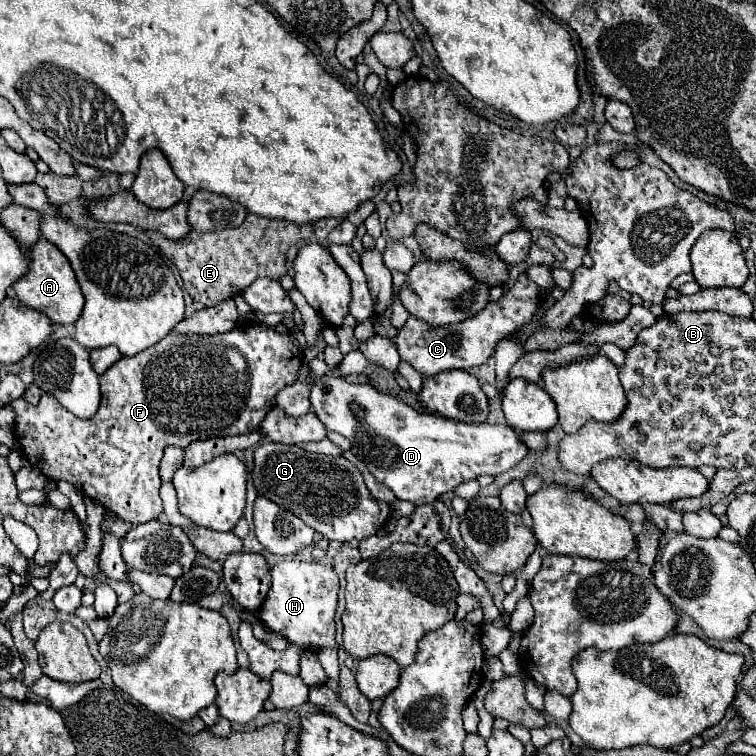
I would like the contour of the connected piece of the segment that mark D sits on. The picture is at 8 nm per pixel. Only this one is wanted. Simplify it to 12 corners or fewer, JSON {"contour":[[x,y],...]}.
{"contour":[[322,376],[310,402],[414,506],[528,454],[506,424]]}

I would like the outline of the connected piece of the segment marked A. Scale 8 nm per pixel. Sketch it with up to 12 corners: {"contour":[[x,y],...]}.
{"contour":[[52,242],[32,246],[30,270],[14,284],[24,306],[54,324],[84,308],[70,262]]}

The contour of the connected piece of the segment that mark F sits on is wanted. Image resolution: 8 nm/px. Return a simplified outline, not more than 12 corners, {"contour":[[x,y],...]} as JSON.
{"contour":[[170,332],[100,376],[82,420],[10,402],[14,436],[128,524],[162,514],[166,446],[256,432],[290,334]]}

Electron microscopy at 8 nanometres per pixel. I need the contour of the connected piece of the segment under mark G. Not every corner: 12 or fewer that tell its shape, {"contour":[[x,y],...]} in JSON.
{"contour":[[268,442],[260,496],[328,540],[374,536],[388,506],[346,458]]}

